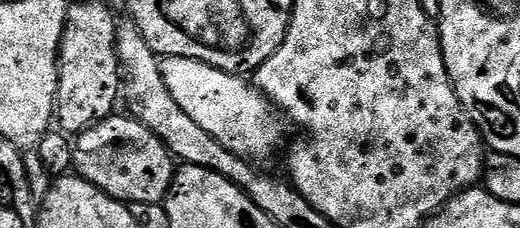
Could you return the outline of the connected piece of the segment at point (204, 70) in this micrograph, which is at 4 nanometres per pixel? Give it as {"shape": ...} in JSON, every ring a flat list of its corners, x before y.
{"shape":[[162,57,160,64,162,78,168,91,172,91,172,99,176,99,184,115,204,127,216,143,251,163,263,163,277,151,286,133,282,126,284,117,257,84,250,82,249,85,245,76,225,73,208,63,200,63,200,59]]}

